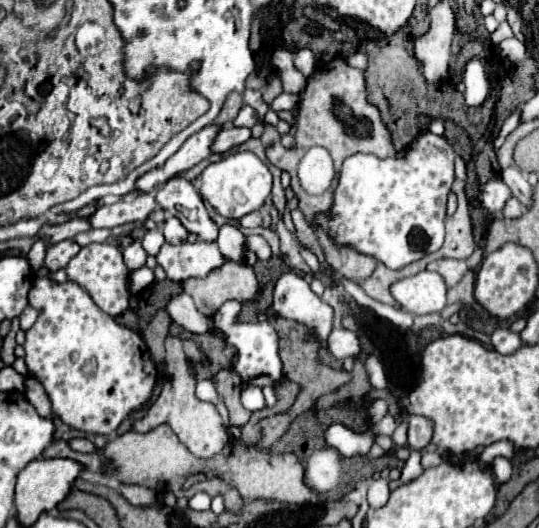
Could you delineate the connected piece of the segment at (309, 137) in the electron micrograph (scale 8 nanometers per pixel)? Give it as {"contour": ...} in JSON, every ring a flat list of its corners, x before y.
{"contour":[[334,59,322,69,318,69,310,79,306,89,300,93,300,111,298,111,298,127,296,127,296,147,284,149,280,145,280,135,276,135,274,129,266,129,262,135,262,143,266,147,266,157,272,165,284,169,292,177,292,189,296,197,300,199,300,211,304,213,306,221,310,223,310,217,314,213,324,213,330,209,330,201,334,195,334,187,324,191,322,195,308,195,300,181,298,181,298,163,302,155,310,147,324,147,334,161,334,167,340,169,342,161,348,155,354,153,372,153,372,155,392,155,394,157,394,145,390,141,390,133,386,125,380,119,380,111,376,105,368,103,366,99,366,83,364,73,360,69,350,67,344,59]]}

